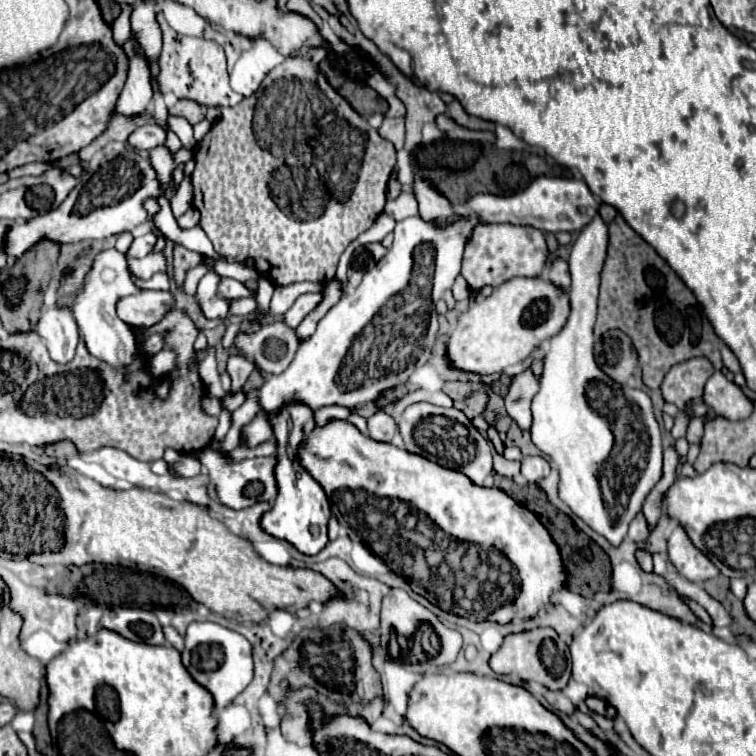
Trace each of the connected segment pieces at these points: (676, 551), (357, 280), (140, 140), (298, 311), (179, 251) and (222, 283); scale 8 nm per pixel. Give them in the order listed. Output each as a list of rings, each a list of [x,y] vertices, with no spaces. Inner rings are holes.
[[[677,526],[671,532],[669,538],[669,562],[677,568],[681,576],[685,576],[689,582],[705,582],[709,578],[715,578],[719,570],[711,564],[707,556],[703,556],[687,538],[681,526]]]
[[[375,242],[375,244],[367,244],[367,246],[361,246],[355,250],[353,258],[351,258],[351,264],[349,264],[349,270],[347,270],[347,276],[349,276],[349,284],[353,288],[357,288],[361,284],[361,278],[363,274],[373,268],[385,254],[387,250],[383,248],[381,242]]]
[[[149,122],[135,128],[135,132],[129,136],[129,144],[139,150],[153,150],[157,146],[163,146],[165,138],[167,138],[167,130],[155,122]]]
[[[319,292],[319,294],[303,294],[303,296],[299,296],[299,298],[295,300],[295,304],[287,310],[285,322],[287,322],[291,328],[295,328],[321,300],[323,300],[323,294],[321,294],[321,292]]]
[[[175,246],[173,250],[173,268],[175,268],[175,280],[177,284],[183,284],[185,270],[201,264],[201,254],[187,250],[185,246]]]
[[[221,276],[218,286],[219,298],[241,298],[241,296],[255,296],[249,288],[245,288],[239,280],[233,280],[233,278],[225,278]]]

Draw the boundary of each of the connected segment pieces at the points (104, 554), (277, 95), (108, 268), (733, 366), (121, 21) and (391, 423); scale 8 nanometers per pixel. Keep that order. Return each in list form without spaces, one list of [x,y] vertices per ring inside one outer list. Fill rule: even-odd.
[[[59,462],[55,466],[43,466],[35,464],[35,470],[39,470],[59,492],[59,508],[65,516],[65,546],[61,548],[61,564],[73,564],[83,566],[89,563],[101,563],[103,565],[122,566],[131,570],[151,572],[169,580],[175,580],[179,586],[183,586],[191,598],[199,604],[205,604],[209,610],[223,614],[225,618],[239,616],[241,622],[265,622],[267,614],[285,608],[289,610],[289,604],[309,604],[309,600],[327,602],[331,596],[337,596],[337,588],[321,574],[313,570],[301,570],[301,568],[289,568],[289,566],[275,566],[265,562],[257,556],[249,540],[243,540],[241,536],[233,534],[221,520],[215,520],[209,516],[207,508],[185,504],[185,502],[173,502],[165,494],[155,494],[143,488],[131,488],[131,490],[113,490],[105,488],[99,482],[71,470],[67,464]]]
[[[293,56],[293,58],[287,58],[281,66],[273,68],[265,76],[265,80],[259,88],[259,96],[253,104],[253,110],[251,110],[251,104],[239,104],[237,108],[235,106],[221,108],[221,118],[211,126],[211,130],[207,132],[203,142],[199,142],[195,148],[195,162],[197,164],[191,174],[191,180],[195,186],[195,208],[201,212],[199,226],[203,228],[203,232],[211,240],[213,248],[221,256],[225,256],[227,260],[255,258],[257,270],[261,272],[261,276],[273,280],[279,286],[287,286],[293,282],[305,282],[305,280],[327,284],[333,280],[339,256],[349,246],[349,242],[355,240],[359,234],[363,234],[377,220],[377,216],[383,212],[387,180],[395,166],[395,148],[391,142],[383,140],[379,136],[379,132],[367,124],[367,120],[359,118],[359,114],[347,104],[347,100],[343,96],[339,96],[337,90],[333,90],[329,86],[325,76],[319,72],[317,66],[313,66],[311,60]]]
[[[111,248],[111,250],[101,252],[95,258],[95,266],[85,282],[85,290],[81,296],[75,298],[75,304],[73,304],[75,322],[79,326],[81,340],[85,348],[89,350],[89,354],[95,356],[97,360],[103,360],[105,364],[111,364],[111,368],[119,368],[119,372],[123,372],[125,376],[127,376],[127,368],[131,366],[131,360],[135,358],[137,340],[135,340],[133,328],[125,324],[121,318],[117,318],[115,302],[119,296],[127,296],[135,292],[137,288],[131,282],[129,272],[127,272],[127,258],[119,250]]]
[[[723,346],[723,348],[721,348],[721,356],[723,356],[723,364],[725,364],[733,374],[737,374],[737,372],[741,370],[741,366],[739,366],[739,362],[737,362],[735,354],[733,354],[727,346]]]
[[[123,6],[123,14],[115,20],[113,24],[113,40],[123,46],[129,36],[131,36],[131,26],[129,26],[129,12],[131,12],[131,6]]]
[[[377,412],[371,418],[367,418],[367,430],[369,430],[369,438],[379,442],[391,442],[393,434],[397,432],[397,424],[389,414]]]

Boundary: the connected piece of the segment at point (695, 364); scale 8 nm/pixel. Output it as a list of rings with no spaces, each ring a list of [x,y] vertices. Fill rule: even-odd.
[[[691,358],[683,364],[675,364],[661,384],[663,398],[677,408],[685,408],[689,400],[703,396],[703,386],[711,374],[713,366],[707,358]]]

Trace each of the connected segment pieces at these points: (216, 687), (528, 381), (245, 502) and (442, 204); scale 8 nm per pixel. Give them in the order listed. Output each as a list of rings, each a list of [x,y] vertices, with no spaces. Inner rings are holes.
[[[193,622],[189,624],[185,634],[183,666],[197,684],[201,684],[211,692],[215,700],[215,710],[225,708],[253,680],[251,644],[239,632],[229,630],[217,622]]]
[[[527,368],[525,372],[513,376],[513,380],[509,384],[509,392],[503,398],[507,414],[515,420],[515,424],[521,430],[529,430],[533,424],[531,402],[533,402],[533,396],[537,394],[537,390],[539,390],[539,378],[535,376],[535,372],[531,368]]]
[[[205,448],[201,452],[199,460],[207,468],[209,478],[215,484],[217,502],[221,502],[223,506],[233,508],[233,510],[241,510],[241,508],[253,506],[255,502],[261,502],[261,500],[267,500],[267,502],[275,500],[275,494],[277,494],[277,484],[275,484],[275,476],[273,476],[275,456],[233,462],[229,456],[223,456],[219,452],[213,452],[213,450]]]
[[[415,180],[415,196],[419,200],[419,216],[433,222],[451,222],[457,214],[451,210],[451,204],[445,196],[441,196],[429,182]]]

